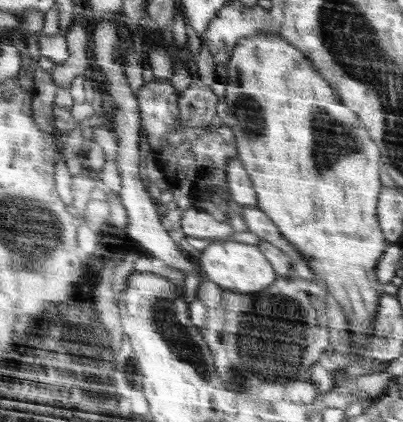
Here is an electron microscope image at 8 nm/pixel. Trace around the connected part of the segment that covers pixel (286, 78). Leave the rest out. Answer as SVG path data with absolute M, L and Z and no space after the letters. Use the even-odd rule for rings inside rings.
M256 34L249 38L244 38L233 49L232 58L226 67L227 82L225 83L226 95L224 100L227 103L230 118L233 120L229 126L234 134L236 146L239 150L239 160L242 162L244 169L249 175L252 182L253 190L257 195L256 207L261 209L277 226L279 232L284 235L289 244L296 248L297 252L304 260L307 266L316 274L316 280L325 285L326 290L332 291L332 297L337 299L339 308L339 325L346 327L346 330L351 330L352 346L356 347L358 352L366 348L370 335L372 334L373 323L376 320L377 309L379 308L380 298L379 286L377 286L377 276L375 276L375 266L378 265L378 260L383 254L385 248L385 235L381 232L379 222L377 220L377 196L381 192L381 184L379 184L379 150L377 146L371 142L369 134L365 132L363 124L357 120L357 114L347 110L329 88L323 75L314 69L310 63L307 54L301 51L299 47L295 47L288 39L281 38L279 34Z

